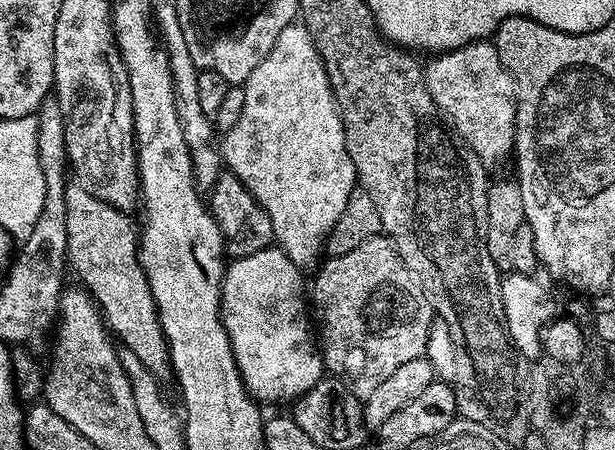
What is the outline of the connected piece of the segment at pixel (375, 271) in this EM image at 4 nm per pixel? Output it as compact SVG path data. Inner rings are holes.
M390 238L365 240L345 256L327 258L315 272L315 287L310 287L309 298L317 315L326 369L339 369L342 381L360 400L385 384L401 364L426 355L433 307Z

